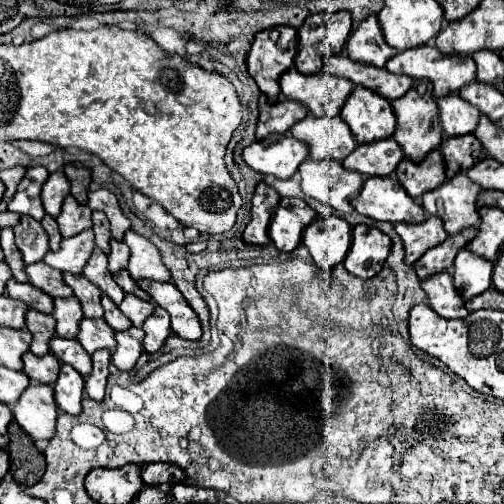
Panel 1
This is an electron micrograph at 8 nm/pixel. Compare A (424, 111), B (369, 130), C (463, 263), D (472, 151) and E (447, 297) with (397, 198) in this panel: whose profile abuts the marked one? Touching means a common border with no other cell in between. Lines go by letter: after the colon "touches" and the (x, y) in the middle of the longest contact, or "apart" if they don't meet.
A: apart
B: apart
C: apart
D: apart
E: apart

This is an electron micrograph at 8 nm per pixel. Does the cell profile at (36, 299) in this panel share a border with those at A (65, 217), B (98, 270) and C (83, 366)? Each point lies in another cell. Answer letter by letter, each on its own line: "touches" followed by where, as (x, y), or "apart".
A: apart
B: apart
C: apart

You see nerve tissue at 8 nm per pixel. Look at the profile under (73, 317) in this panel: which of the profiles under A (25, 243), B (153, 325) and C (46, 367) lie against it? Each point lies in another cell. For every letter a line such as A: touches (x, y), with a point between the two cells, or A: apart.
A: apart
B: apart
C: apart

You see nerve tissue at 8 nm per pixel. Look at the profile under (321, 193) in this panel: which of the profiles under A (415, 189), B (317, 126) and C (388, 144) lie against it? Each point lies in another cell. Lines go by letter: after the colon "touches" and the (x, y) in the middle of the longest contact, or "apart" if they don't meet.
A: apart
B: touches (325, 159)
C: touches (353, 170)

